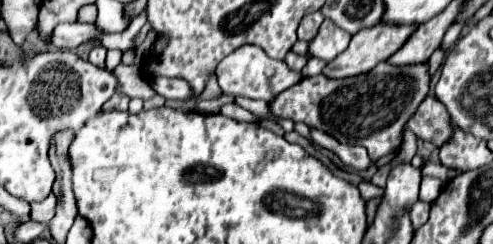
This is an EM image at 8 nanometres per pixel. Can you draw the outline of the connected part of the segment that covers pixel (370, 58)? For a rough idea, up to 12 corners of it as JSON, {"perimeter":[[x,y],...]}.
{"perimeter":[[380,21],[352,37],[322,73],[368,73],[408,41],[416,25]]}

